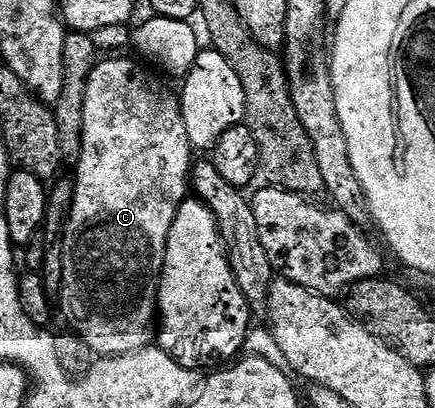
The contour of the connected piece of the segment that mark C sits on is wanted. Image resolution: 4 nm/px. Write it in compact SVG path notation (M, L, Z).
M106 58L95 63L92 74L88 78L88 86L84 94L84 134L82 135L82 153L76 165L78 177L73 177L74 200L71 202L70 216L66 220L63 238L63 284L60 303L70 319L69 327L78 333L84 342L94 351L95 357L109 358L139 352L141 348L151 347L156 336L156 317L158 314L158 284L162 281L162 267L166 257L168 234L172 230L172 222L176 218L178 208L188 196L188 181L192 171L192 149L188 130L184 130L184 114L179 97L174 96L166 88L161 88L144 69L141 63L133 64L122 58Z

